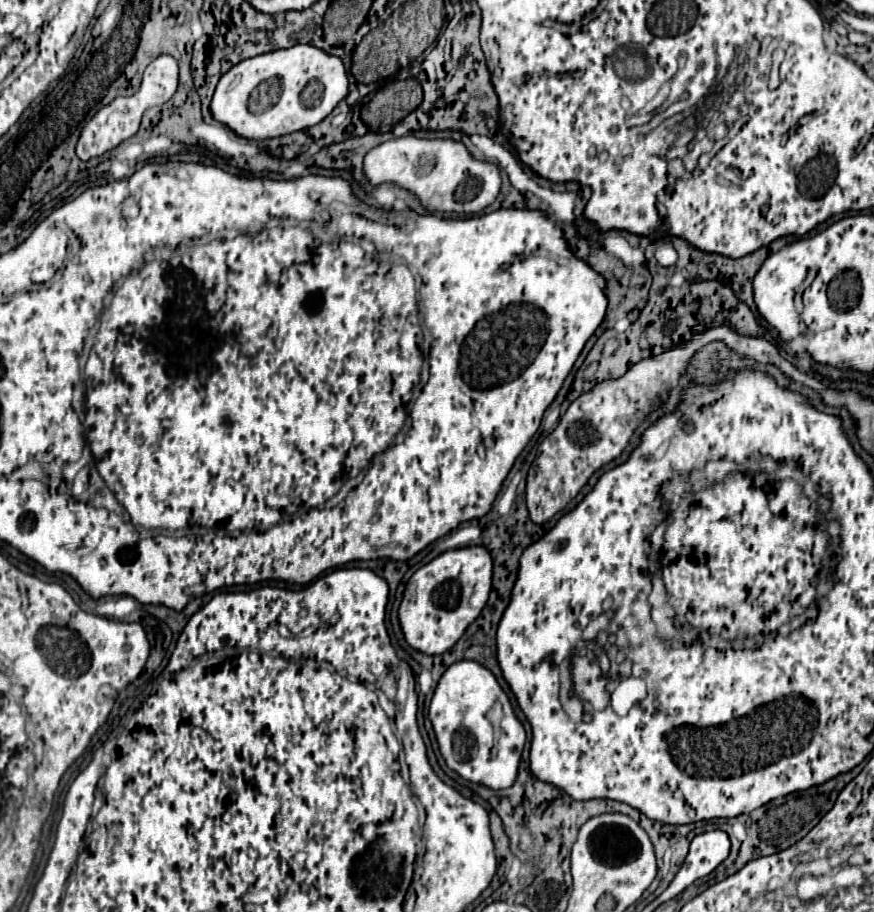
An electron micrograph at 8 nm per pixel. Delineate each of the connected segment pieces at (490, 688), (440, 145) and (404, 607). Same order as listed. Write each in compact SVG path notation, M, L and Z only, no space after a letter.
M477 661L453 663L433 693L429 719L447 767L459 777L489 789L507 789L515 783L527 737L509 697L489 669Z
M415 135L377 145L365 155L363 173L373 185L395 183L415 193L429 211L477 215L487 209L501 189L501 173L493 163L475 161L463 143L453 139L421 139Z
M485 547L451 549L423 565L409 579L399 605L399 625L407 645L423 655L449 651L479 617L491 591L491 555Z

